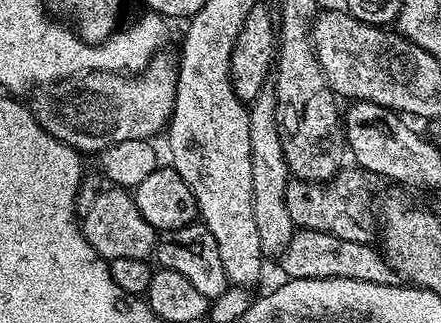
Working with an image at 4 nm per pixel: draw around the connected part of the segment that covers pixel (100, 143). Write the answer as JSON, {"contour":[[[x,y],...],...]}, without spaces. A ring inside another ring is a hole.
{"contour":[[[155,57],[145,70],[133,76],[95,70],[41,87],[33,95],[34,118],[47,132],[56,136],[56,140],[83,156],[98,156],[124,140],[153,139],[153,134],[161,130],[163,133],[169,127],[178,83],[175,59],[162,57]]]}

